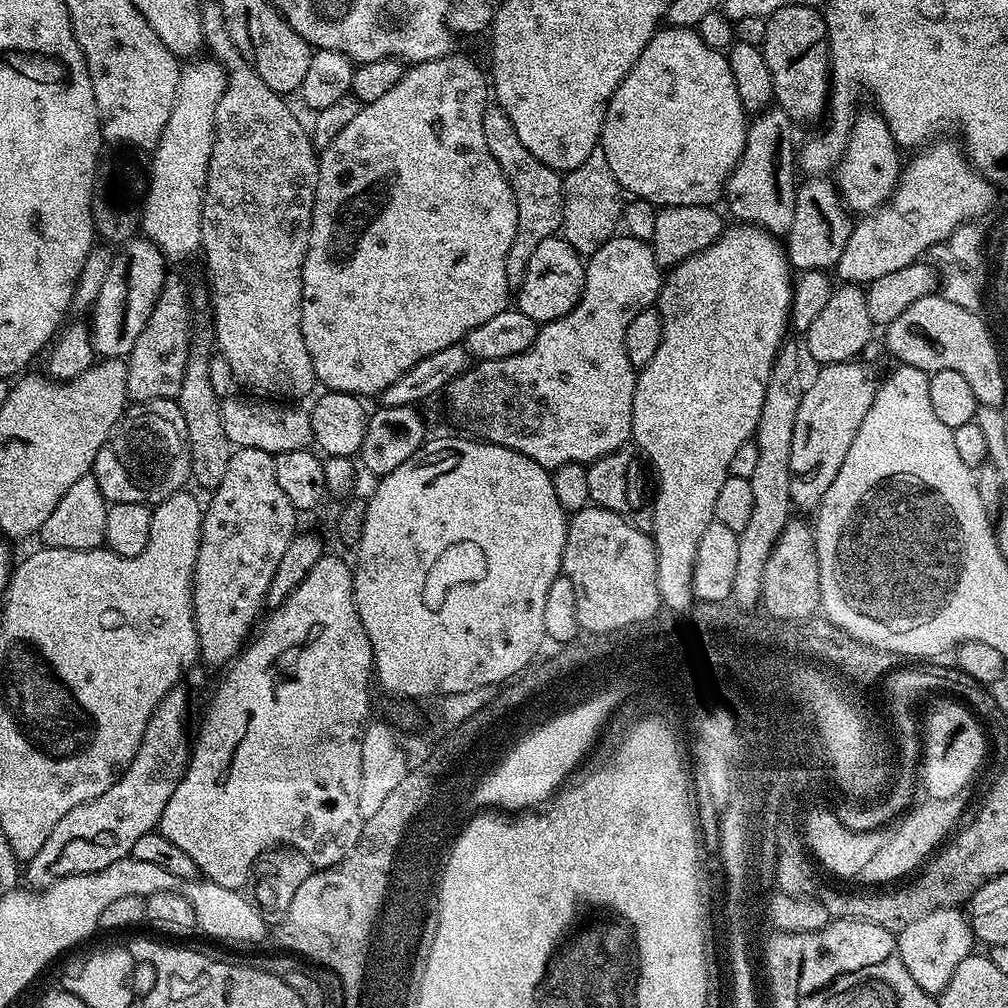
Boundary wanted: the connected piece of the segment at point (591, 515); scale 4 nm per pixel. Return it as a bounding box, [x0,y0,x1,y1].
[563,506,662,631]

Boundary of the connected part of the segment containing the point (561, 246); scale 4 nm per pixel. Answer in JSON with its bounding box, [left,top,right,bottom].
[514,234,585,326]

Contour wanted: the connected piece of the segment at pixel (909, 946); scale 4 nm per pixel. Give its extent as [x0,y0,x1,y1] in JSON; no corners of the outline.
[896,907,973,997]

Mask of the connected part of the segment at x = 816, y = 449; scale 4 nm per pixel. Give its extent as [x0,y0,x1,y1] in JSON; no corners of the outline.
[790,360,878,509]

